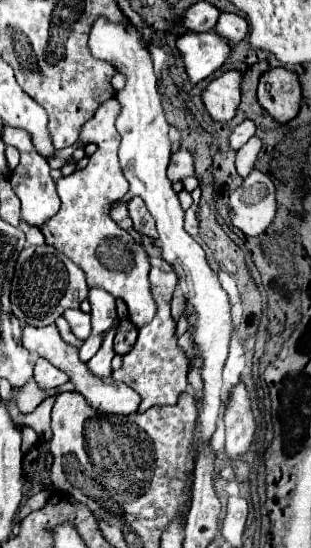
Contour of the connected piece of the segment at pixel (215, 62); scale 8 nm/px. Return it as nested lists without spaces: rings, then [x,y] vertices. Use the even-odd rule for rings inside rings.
[[[214,31],[190,33],[188,37],[178,37],[176,49],[184,61],[188,81],[194,85],[214,73],[230,55],[230,45],[220,41]]]

